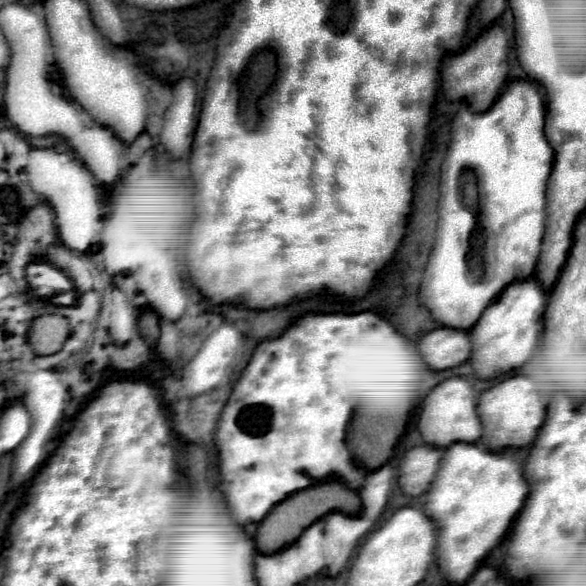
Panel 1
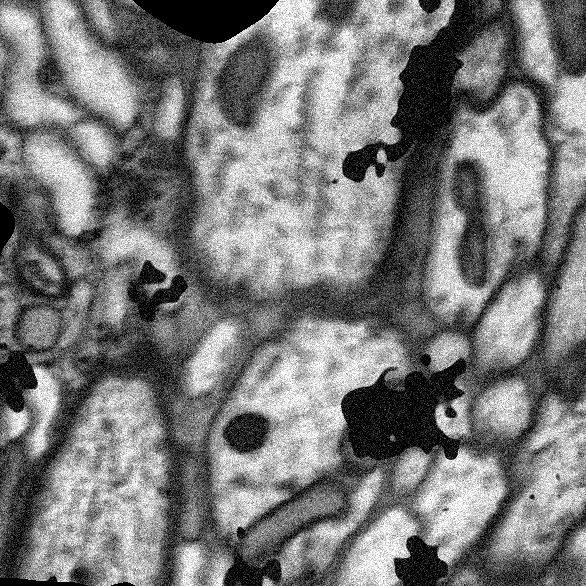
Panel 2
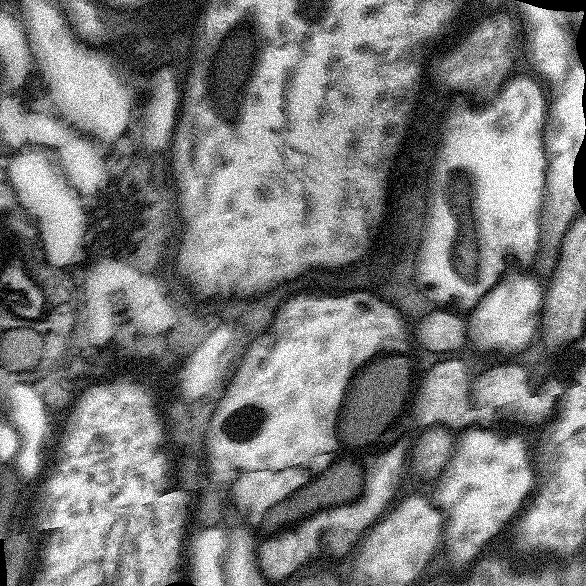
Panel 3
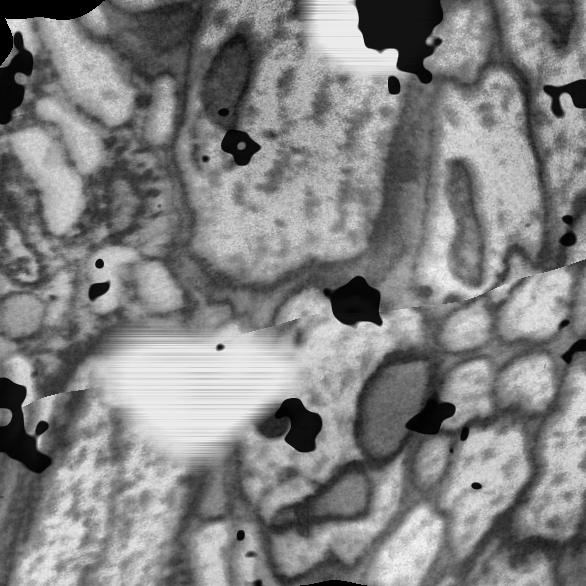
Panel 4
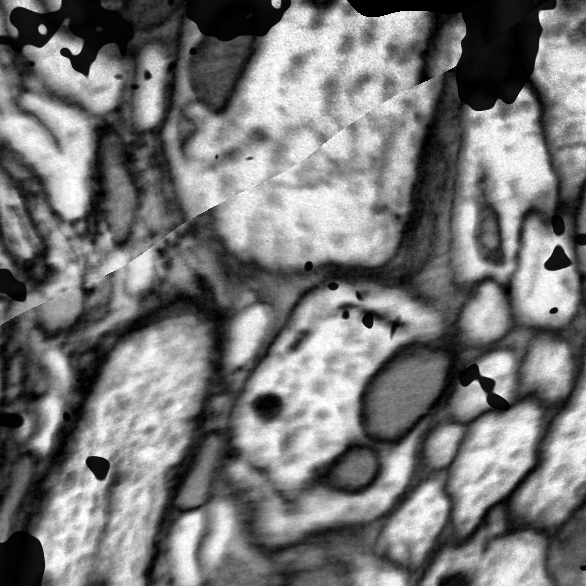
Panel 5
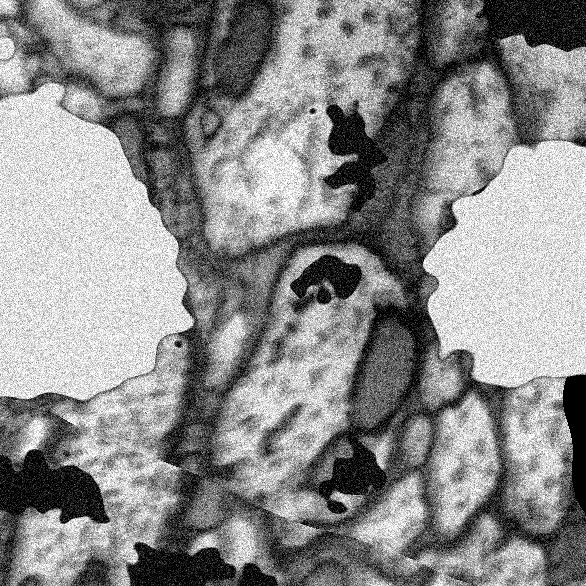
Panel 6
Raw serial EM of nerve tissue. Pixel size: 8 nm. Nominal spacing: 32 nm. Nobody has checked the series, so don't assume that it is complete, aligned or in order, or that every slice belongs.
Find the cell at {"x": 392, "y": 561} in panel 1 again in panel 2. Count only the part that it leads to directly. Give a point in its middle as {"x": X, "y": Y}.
{"x": 378, "y": 560}

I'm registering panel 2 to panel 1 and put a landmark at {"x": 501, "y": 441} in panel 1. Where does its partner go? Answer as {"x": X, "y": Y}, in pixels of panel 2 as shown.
{"x": 488, "y": 446}

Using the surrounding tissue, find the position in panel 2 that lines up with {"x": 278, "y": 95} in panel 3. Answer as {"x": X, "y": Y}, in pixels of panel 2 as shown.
{"x": 296, "y": 99}

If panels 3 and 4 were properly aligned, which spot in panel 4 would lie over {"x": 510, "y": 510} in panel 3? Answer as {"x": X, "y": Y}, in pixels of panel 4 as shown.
{"x": 507, "y": 506}

